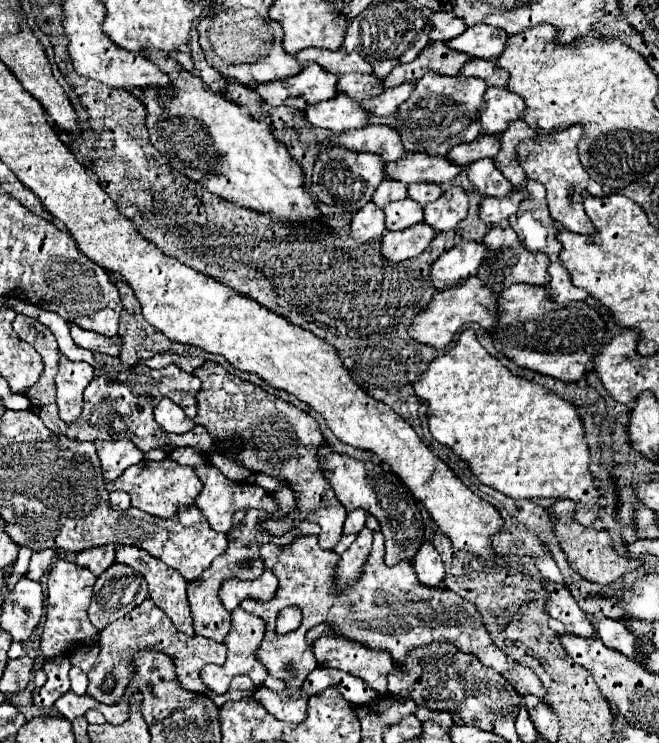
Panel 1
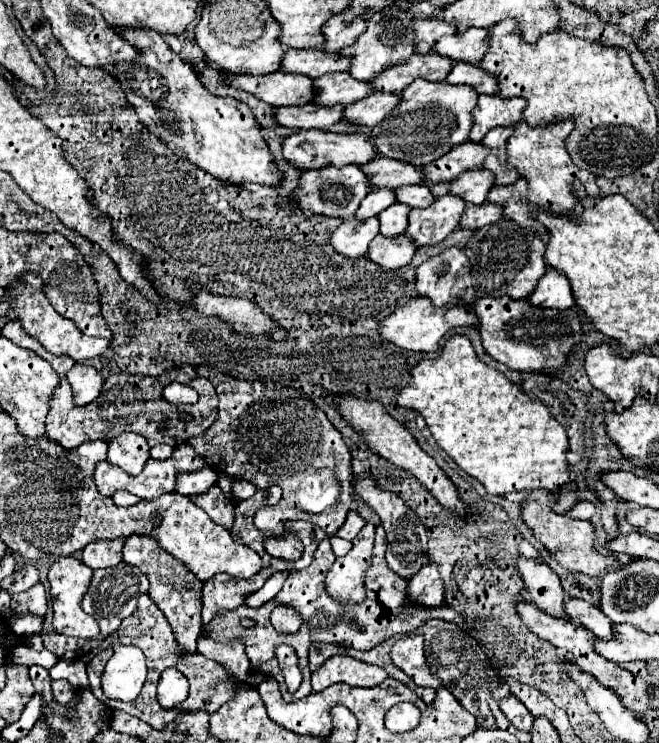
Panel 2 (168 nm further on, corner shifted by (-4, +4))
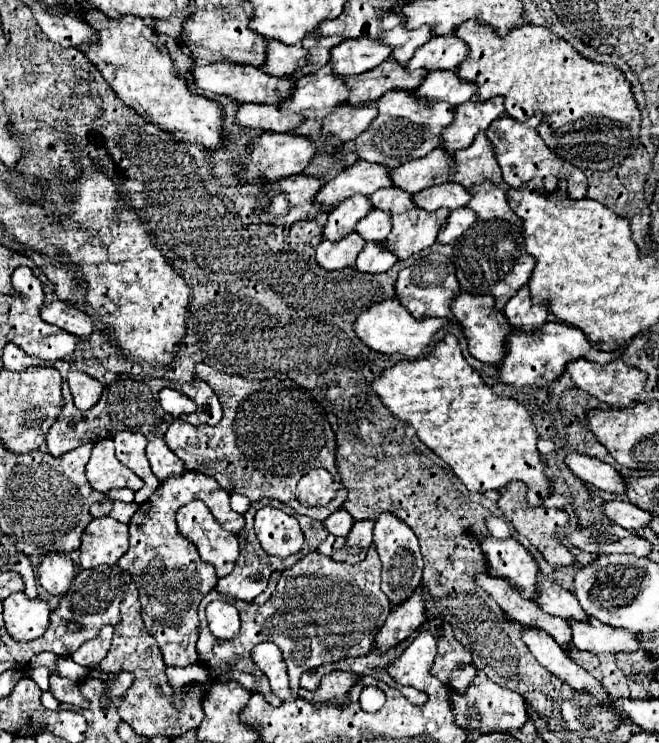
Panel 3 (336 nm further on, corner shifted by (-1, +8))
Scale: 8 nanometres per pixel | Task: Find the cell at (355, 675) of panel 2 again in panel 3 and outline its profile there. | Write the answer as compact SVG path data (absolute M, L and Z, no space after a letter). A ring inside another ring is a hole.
M331 672L331 676L323 680L319 692L301 690L299 696L311 700L317 706L324 702L335 702L341 706L349 700L349 692L351 686L355 686L355 680L359 680L359 676L351 676L349 672Z

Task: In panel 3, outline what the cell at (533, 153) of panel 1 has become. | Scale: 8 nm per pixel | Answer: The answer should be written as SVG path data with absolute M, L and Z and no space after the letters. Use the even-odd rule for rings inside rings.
M541 112L533 114L527 122L517 122L517 120L511 120L511 118L497 118L491 122L491 126L485 130L487 138L491 140L493 144L493 152L495 152L495 158L501 166L501 172L503 172L503 182L511 188L517 188L521 186L523 182L529 182L531 178L559 178L559 170L563 166L573 166L573 164L567 164L565 160L561 160L559 156L555 156L555 152L551 152L541 136L537 134L537 124L543 120Z

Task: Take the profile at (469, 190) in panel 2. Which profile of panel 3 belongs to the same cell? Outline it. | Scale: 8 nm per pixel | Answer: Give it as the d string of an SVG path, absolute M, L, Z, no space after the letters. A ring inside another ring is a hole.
M443 182L437 186L429 186L427 190L415 194L411 200L417 208L423 208L423 210L439 210L443 206L449 210L457 210L467 206L469 192L461 184Z

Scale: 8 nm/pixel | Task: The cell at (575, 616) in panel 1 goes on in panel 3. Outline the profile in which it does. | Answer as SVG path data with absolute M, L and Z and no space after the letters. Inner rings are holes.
M487 536L479 540L479 548L487 560L489 574L507 580L521 596L529 600L535 598L535 584L539 580L539 568L533 556L515 540L497 540Z

